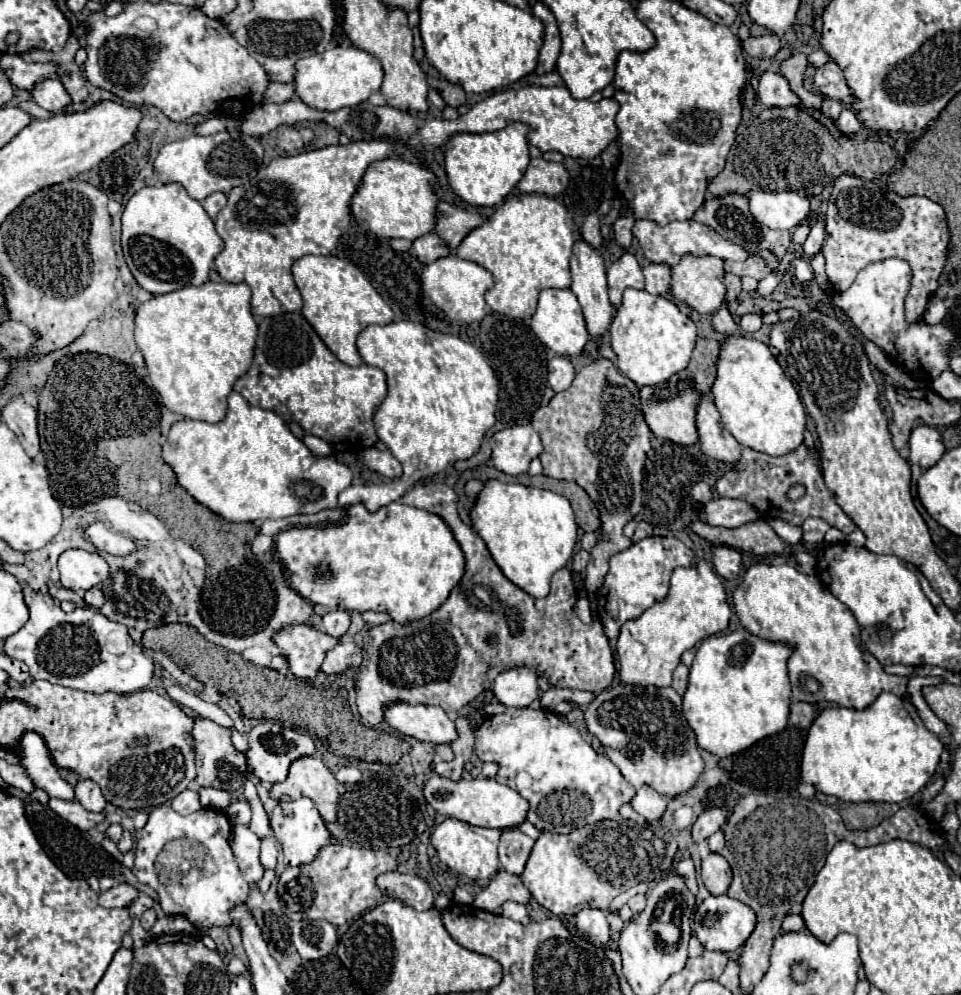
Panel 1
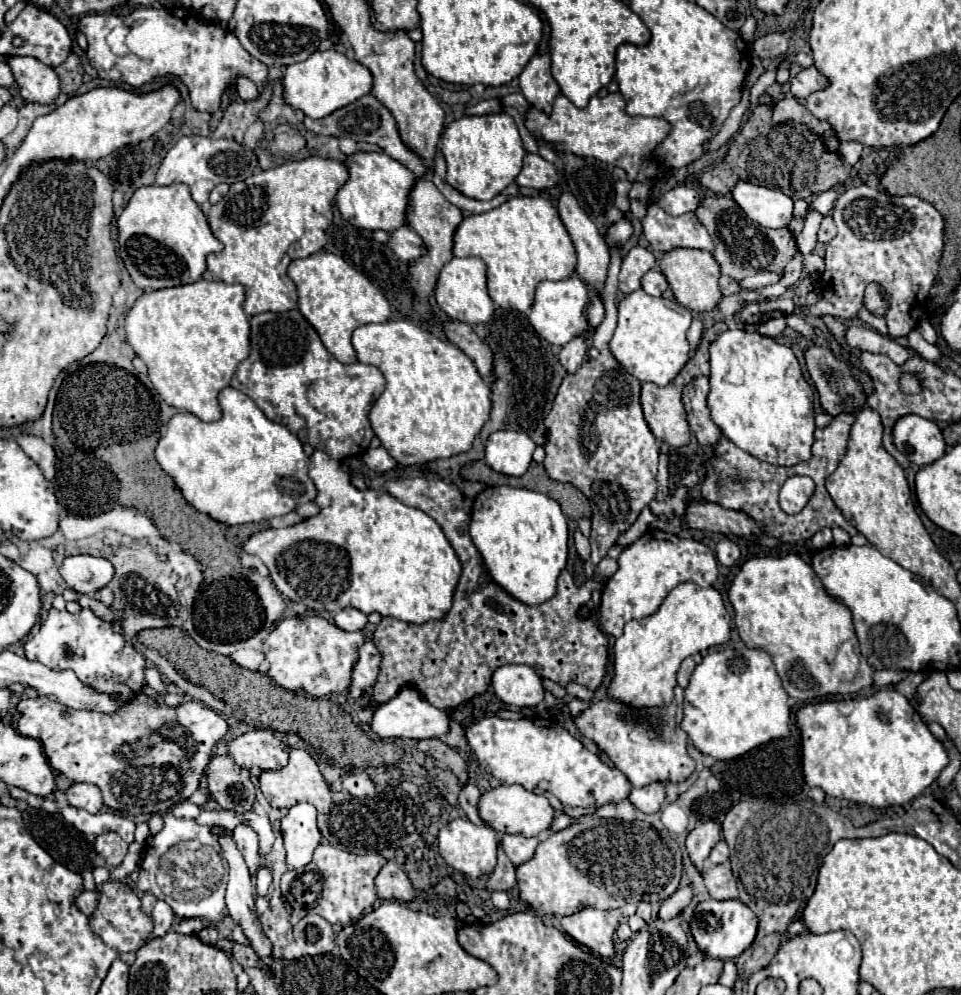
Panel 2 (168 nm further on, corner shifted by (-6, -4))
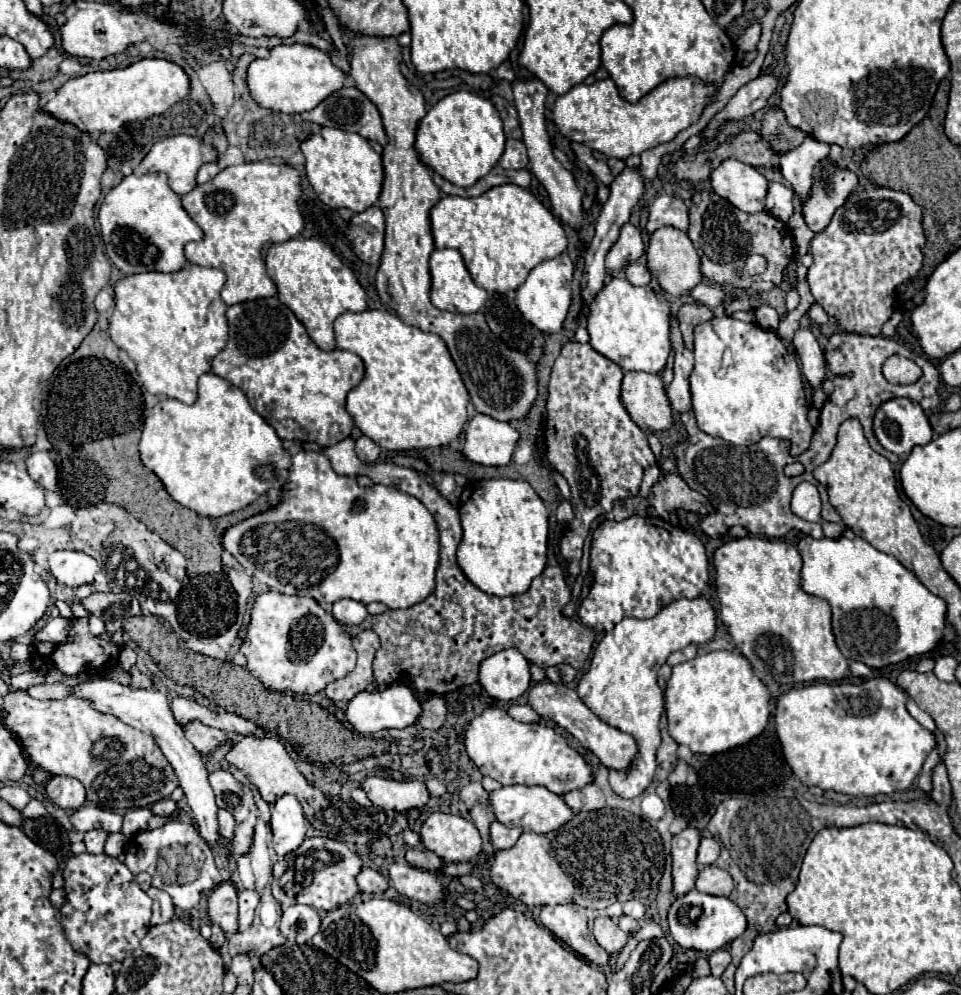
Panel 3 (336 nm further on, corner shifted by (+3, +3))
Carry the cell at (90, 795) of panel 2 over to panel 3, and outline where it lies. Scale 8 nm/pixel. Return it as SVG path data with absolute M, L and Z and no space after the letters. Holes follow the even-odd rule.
M54 776L46 784L46 796L64 810L76 810L86 800L86 790L80 780L70 776Z

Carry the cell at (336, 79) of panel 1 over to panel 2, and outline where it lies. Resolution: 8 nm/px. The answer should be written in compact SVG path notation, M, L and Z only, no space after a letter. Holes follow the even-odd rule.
M315 51L305 61L293 63L285 69L281 79L283 99L295 111L303 111L311 119L321 119L341 107L345 103L353 103L361 95L367 95L373 85L373 75L367 67L357 63L355 59L345 57L337 51Z

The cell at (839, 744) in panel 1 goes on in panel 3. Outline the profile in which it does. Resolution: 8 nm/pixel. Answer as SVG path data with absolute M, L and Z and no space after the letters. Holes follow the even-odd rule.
M870 678L862 684L816 682L792 688L776 702L776 734L788 766L804 786L820 786L848 796L888 796L910 788L928 754L936 748L936 738L908 714L906 698L908 694L886 678Z

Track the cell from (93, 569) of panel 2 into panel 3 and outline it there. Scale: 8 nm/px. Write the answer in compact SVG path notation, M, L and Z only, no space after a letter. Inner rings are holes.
M58 550L58 552L50 554L50 572L52 572L52 576L60 584L66 584L70 588L90 584L98 570L100 570L98 562L84 552Z

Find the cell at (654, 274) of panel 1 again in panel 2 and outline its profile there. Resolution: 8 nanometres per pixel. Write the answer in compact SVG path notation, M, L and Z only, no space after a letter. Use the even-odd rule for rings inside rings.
M651 269L649 273L643 275L641 279L641 289L647 293L647 295L653 295L653 297L661 297L665 291L667 291L667 279L663 277L661 271L657 269Z

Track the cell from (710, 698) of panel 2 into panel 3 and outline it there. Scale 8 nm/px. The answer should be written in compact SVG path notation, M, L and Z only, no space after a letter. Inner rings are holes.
M716 650L704 656L696 656L690 662L678 664L672 668L672 676L668 680L668 688L664 692L666 700L666 716L668 716L668 732L678 742L688 746L698 754L718 754L730 750L734 746L746 744L756 738L768 724L770 718L770 694L764 682L754 674L748 658L736 650Z

